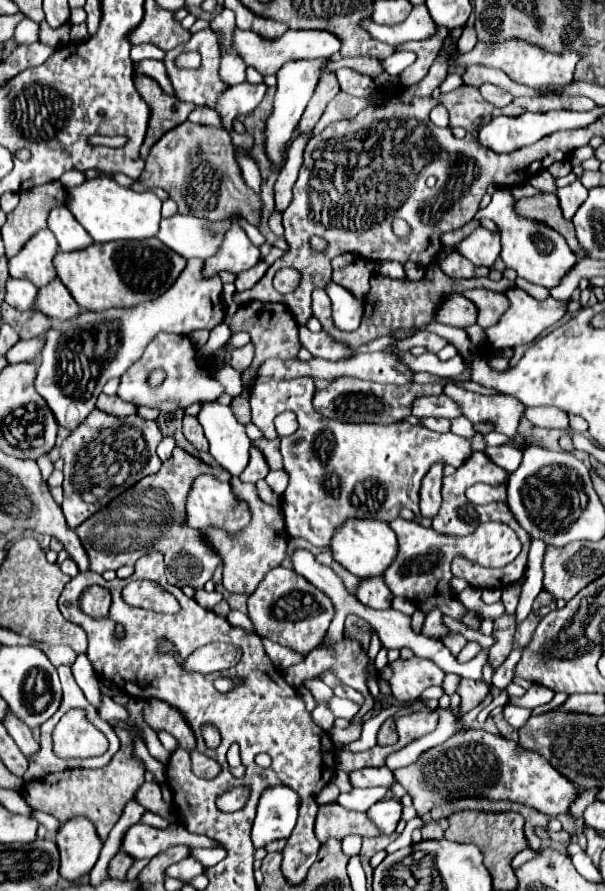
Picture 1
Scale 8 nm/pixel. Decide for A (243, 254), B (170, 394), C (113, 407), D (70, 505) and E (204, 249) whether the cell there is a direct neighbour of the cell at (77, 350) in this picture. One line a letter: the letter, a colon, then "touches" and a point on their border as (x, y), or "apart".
A: touches (206, 277)
B: touches (148, 345)
C: touches (97, 398)
D: touches (84, 419)
E: touches (195, 257)

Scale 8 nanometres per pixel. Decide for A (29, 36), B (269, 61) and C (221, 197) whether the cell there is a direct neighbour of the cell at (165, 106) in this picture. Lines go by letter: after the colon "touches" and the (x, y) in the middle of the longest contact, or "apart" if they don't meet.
A: apart
B: apart
C: touches (162, 135)

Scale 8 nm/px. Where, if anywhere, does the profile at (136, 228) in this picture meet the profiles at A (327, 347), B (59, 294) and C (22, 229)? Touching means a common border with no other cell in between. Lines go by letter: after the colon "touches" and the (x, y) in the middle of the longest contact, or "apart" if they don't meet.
A: apart
B: apart
C: touches (65, 196)

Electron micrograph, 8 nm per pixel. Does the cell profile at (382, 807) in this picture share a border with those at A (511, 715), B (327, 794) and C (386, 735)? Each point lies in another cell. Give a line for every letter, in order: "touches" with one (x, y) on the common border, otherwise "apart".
A: apart
B: apart
C: apart

